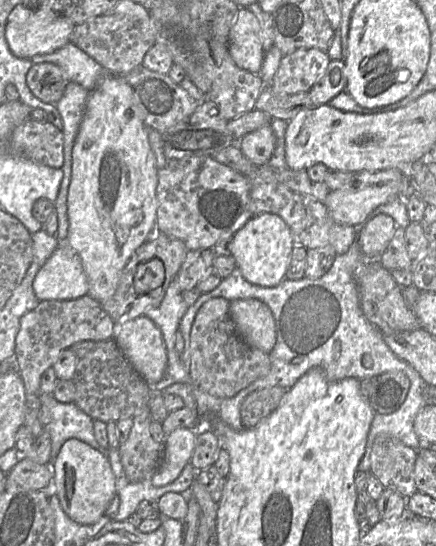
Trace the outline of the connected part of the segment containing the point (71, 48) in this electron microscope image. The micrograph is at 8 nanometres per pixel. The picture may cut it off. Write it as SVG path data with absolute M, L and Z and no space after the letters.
M71 42L52 53L33 56L31 60L35 64L49 62L59 66L69 82L75 82L89 92L109 74L102 65Z

